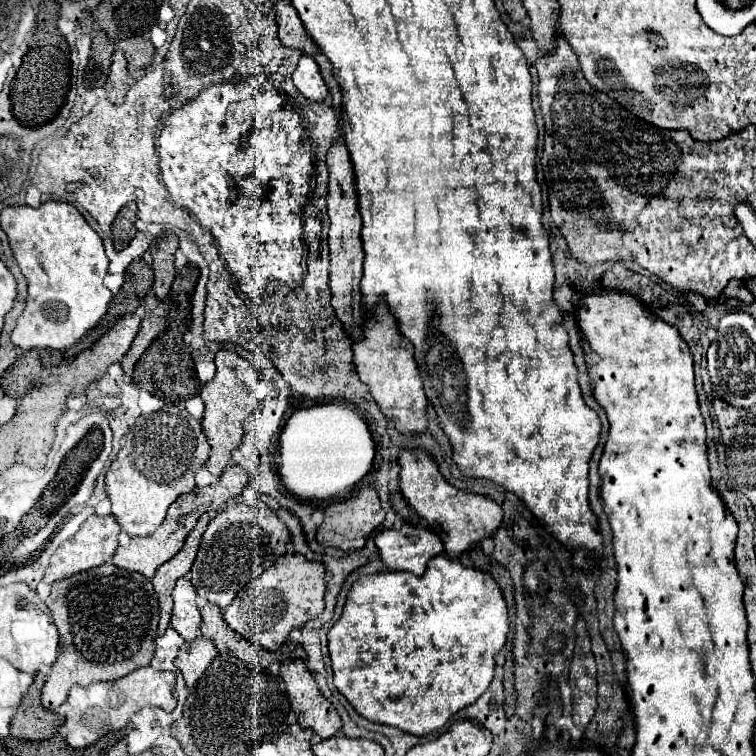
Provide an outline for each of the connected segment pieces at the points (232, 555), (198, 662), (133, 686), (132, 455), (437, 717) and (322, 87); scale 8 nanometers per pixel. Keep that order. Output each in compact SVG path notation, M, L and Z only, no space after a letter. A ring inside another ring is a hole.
M236 504L234 508L226 508L222 512L218 512L214 516L214 520L210 520L208 530L202 536L202 544L200 550L196 554L196 560L192 564L190 570L190 582L194 584L198 596L206 598L210 604L216 604L220 608L226 608L238 594L240 588L244 588L250 580L258 578L264 570L268 570L276 556L286 554L286 544L290 540L290 532L286 528L286 524L276 516L276 518L266 518L266 506L254 510L252 506L246 504ZM244 520L242 530L252 530L254 536L250 536L250 540L230 540L230 528L234 530L236 522ZM246 522L252 522L254 526L260 528L244 528Z
M196 638L192 642L182 644L174 664L182 672L186 686L192 688L200 680L200 676L208 670L208 666L216 656L218 656L218 650L214 648L212 640Z
M146 666L114 682L94 682L84 688L74 686L68 696L70 712L66 716L66 742L74 748L86 748L104 734L116 730L114 726L124 728L130 722L130 716L146 706L158 706L166 712L172 712L176 708L174 684L176 676L172 672L158 672ZM118 708L122 710L122 714L118 714Z
M170 410L170 412L154 412L140 416L126 438L124 446L118 452L118 458L112 462L110 470L106 472L106 492L112 502L112 514L116 522L128 536L148 536L152 534L164 520L168 506L186 492L194 490L194 476L204 466L210 454L210 444L202 432L200 420L194 420L186 410Z
M404 524L400 528L380 530L374 536L374 544L388 570L406 572L360 576L352 584L344 612L328 632L334 686L362 718L424 736L442 728L458 710L474 704L490 686L494 656L504 648L508 636L508 608L500 588L488 574L442 554L442 540L432 530Z
M302 56L296 70L292 72L292 80L302 96L308 100L324 100L328 96L328 86L320 76L320 68L312 56Z

